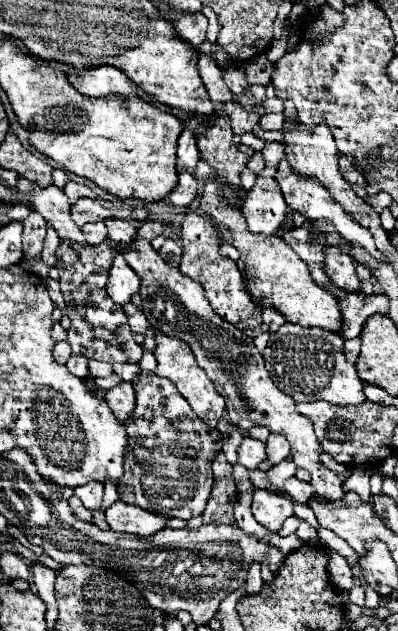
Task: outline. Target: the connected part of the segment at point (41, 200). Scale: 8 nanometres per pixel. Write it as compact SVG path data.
M18 177L18 193L24 201L30 201L32 207L42 213L42 217L46 221L50 221L50 225L58 231L60 239L70 239L70 241L78 241L82 245L86 245L84 237L80 235L80 227L74 225L74 221L70 219L70 201L66 199L66 195L50 185L50 187L38 187L34 181L28 181L26 177Z

